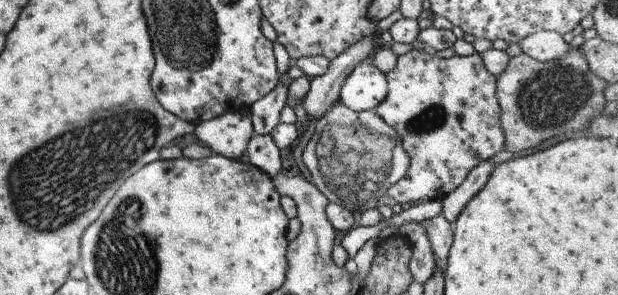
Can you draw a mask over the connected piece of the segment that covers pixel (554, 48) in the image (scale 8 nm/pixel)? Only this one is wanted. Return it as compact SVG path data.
M546 30L528 34L517 44L528 57L541 62L558 59L569 49L561 35L558 35L555 31Z

